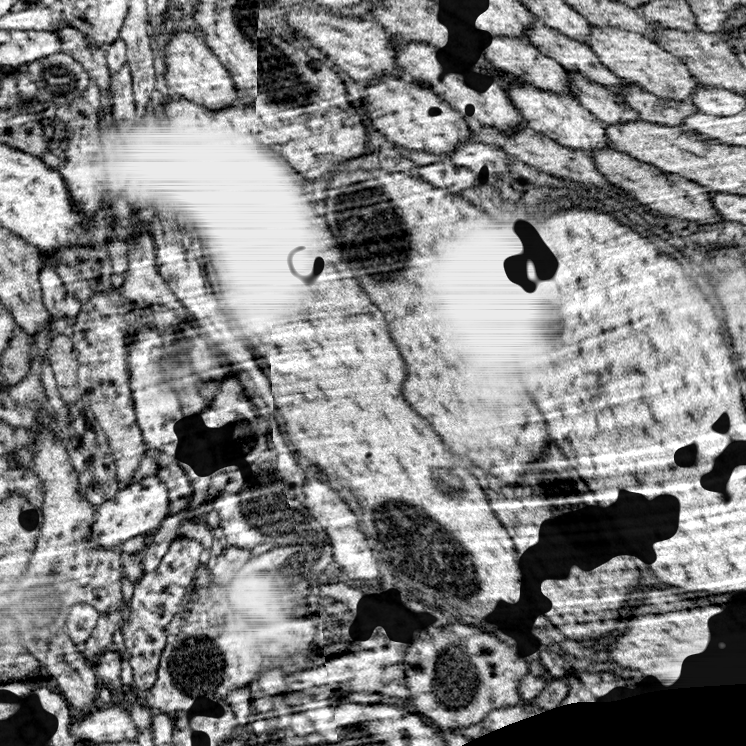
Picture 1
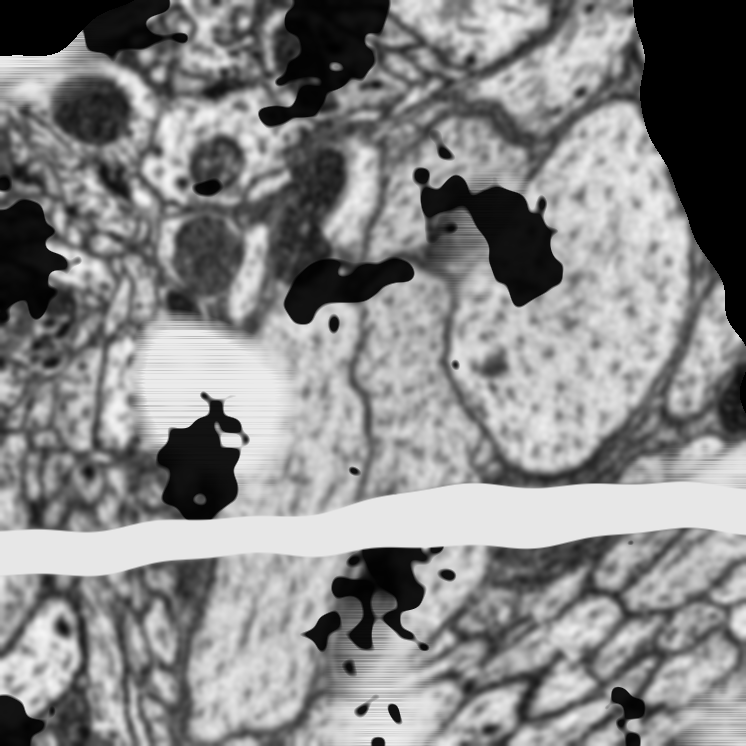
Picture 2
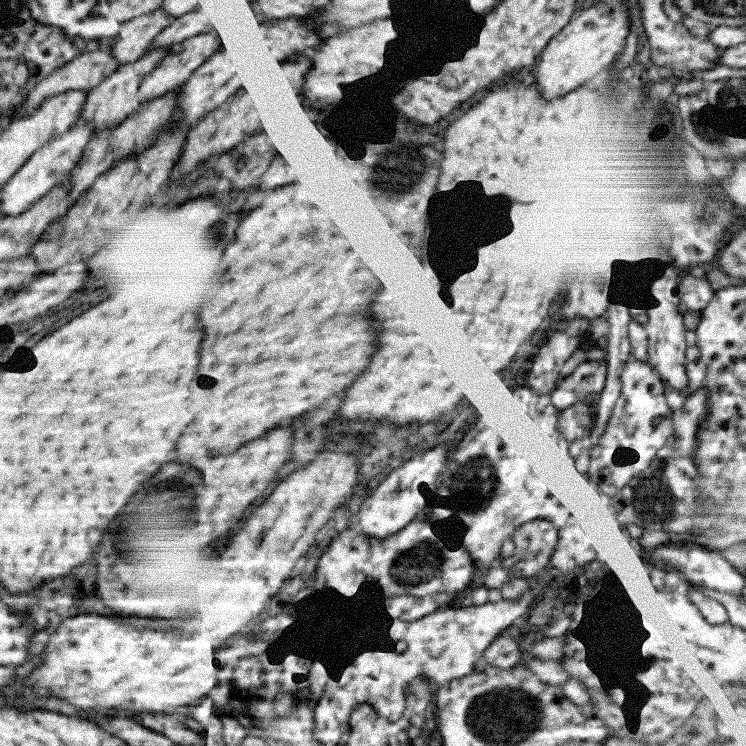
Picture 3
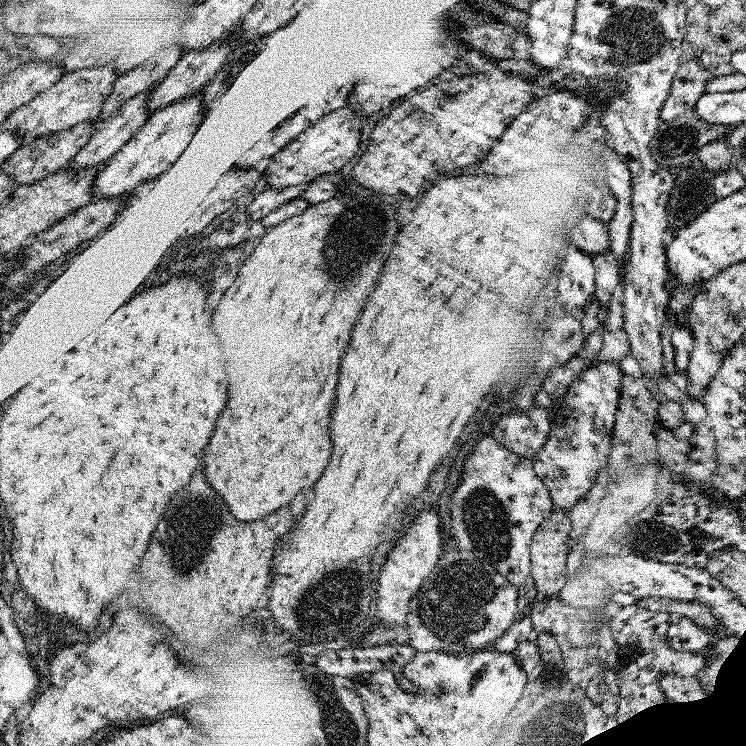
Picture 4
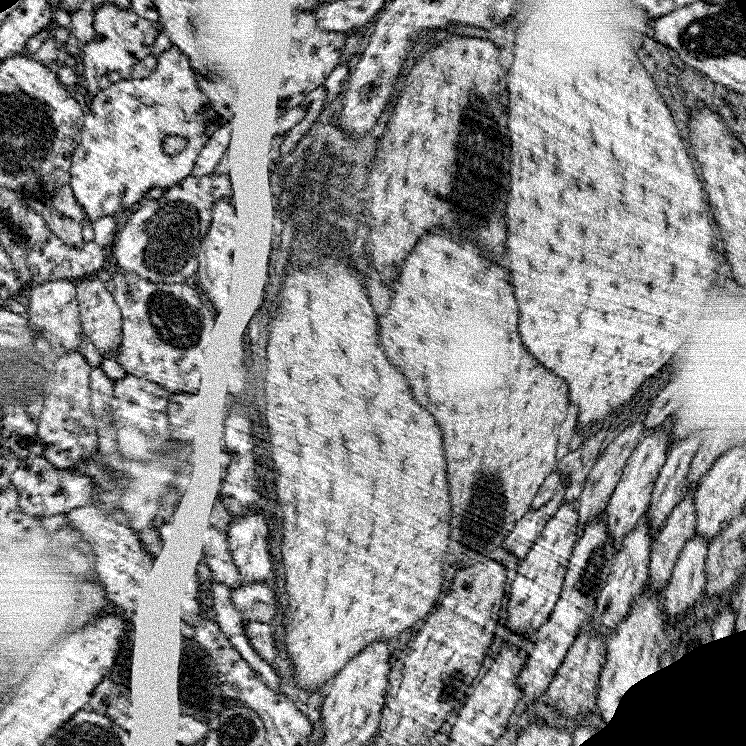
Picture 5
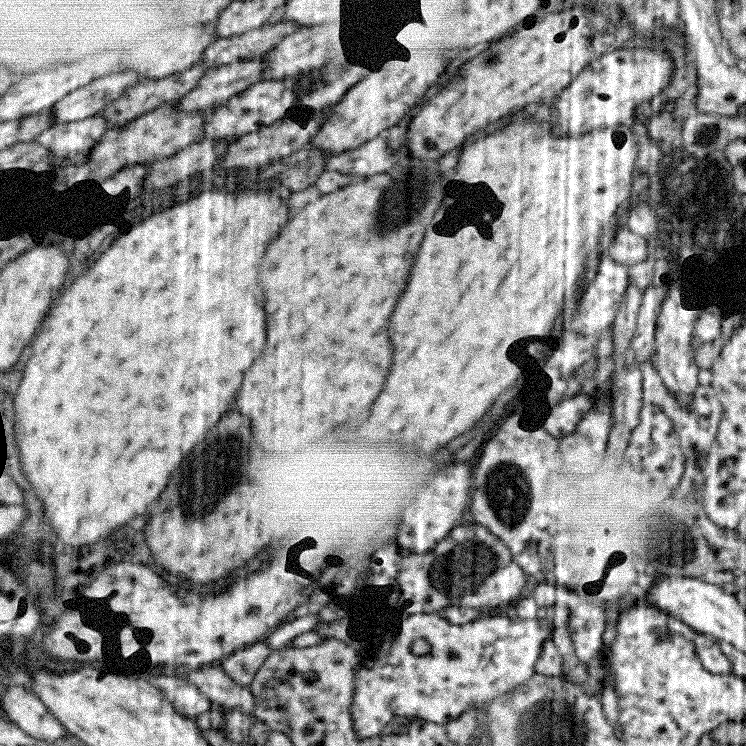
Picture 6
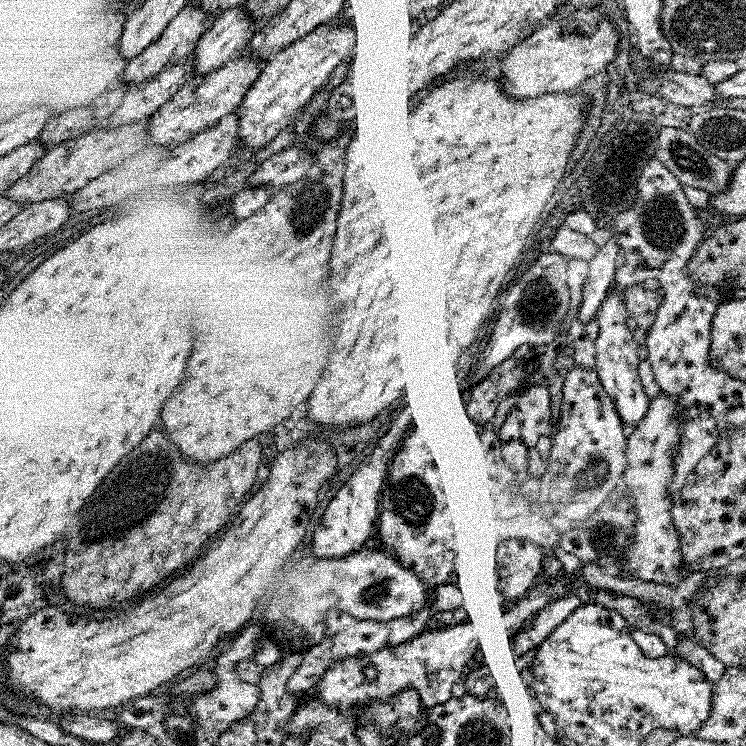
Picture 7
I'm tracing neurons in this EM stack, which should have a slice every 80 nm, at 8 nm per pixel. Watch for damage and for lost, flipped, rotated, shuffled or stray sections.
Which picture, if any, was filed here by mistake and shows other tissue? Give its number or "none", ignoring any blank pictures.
none

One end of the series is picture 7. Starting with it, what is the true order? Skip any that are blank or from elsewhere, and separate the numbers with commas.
7, 3, 6, 5, 4, 2, 1

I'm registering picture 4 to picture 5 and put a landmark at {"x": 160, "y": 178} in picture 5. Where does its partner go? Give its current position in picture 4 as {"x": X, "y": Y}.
{"x": 445, "y": 665}

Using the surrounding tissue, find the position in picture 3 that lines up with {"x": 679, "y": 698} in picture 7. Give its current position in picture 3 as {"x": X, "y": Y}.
{"x": 745, "y": 660}

